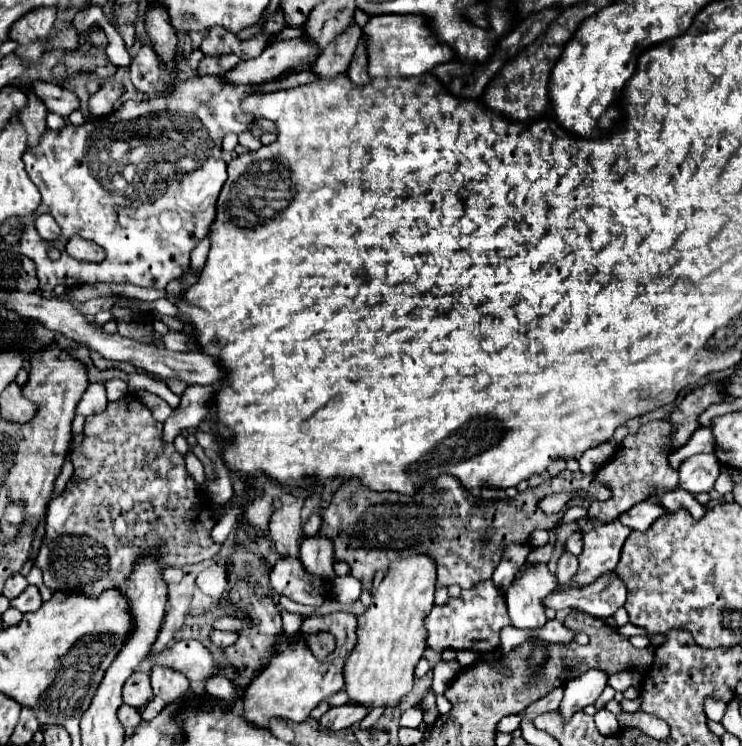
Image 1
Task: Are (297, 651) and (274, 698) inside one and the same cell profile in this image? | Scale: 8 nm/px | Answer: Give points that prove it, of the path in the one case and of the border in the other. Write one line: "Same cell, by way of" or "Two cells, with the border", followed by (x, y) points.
Same cell, by way of (295, 678)

